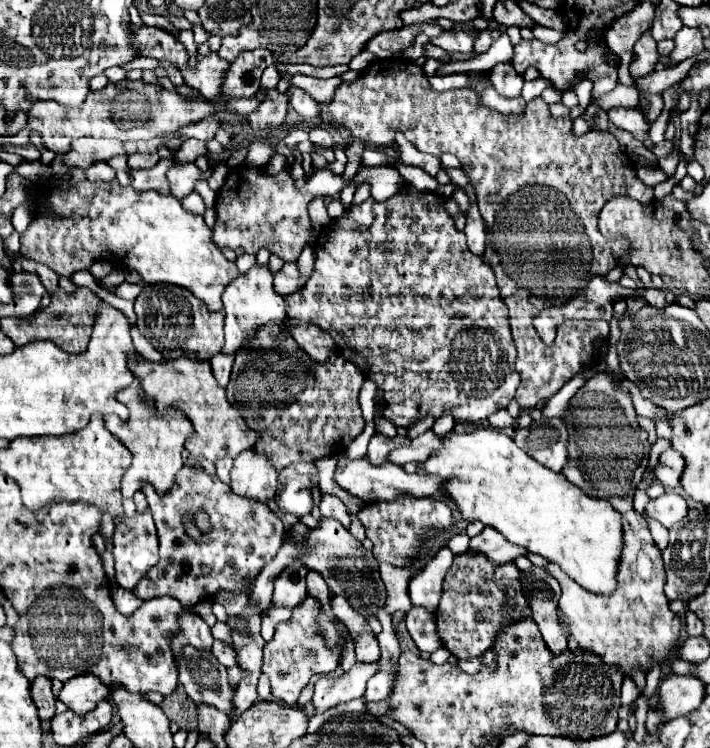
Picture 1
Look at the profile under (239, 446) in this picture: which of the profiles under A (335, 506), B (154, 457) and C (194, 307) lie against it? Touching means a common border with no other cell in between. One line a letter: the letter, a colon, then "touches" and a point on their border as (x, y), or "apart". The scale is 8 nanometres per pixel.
A: apart
B: touches (186, 418)
C: touches (191, 356)

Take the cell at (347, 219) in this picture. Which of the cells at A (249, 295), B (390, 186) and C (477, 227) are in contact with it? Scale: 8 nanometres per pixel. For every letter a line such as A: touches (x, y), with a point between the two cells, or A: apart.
A: touches (286, 307)
B: touches (388, 197)
C: touches (469, 248)

